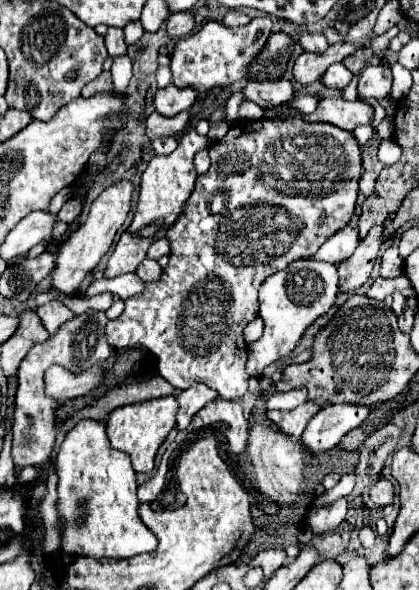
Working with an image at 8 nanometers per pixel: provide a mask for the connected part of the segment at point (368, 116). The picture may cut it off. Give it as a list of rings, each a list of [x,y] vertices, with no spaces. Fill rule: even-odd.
[[[324,98],[318,102],[316,112],[308,114],[310,122],[330,122],[344,130],[354,130],[358,124],[370,124],[374,118],[374,108],[362,100],[344,100],[344,98]]]

